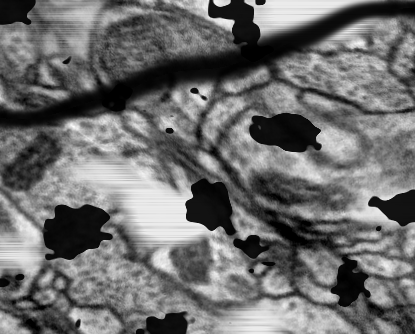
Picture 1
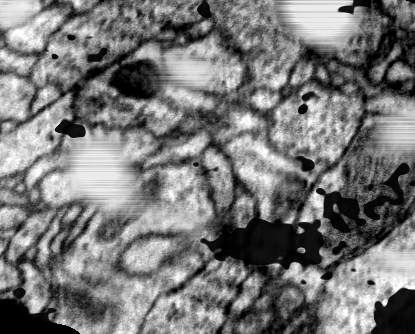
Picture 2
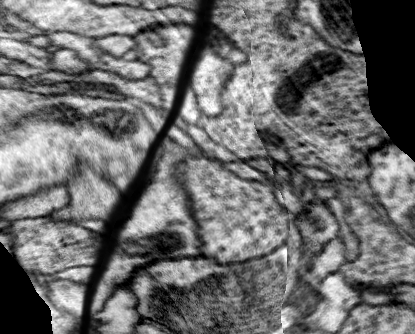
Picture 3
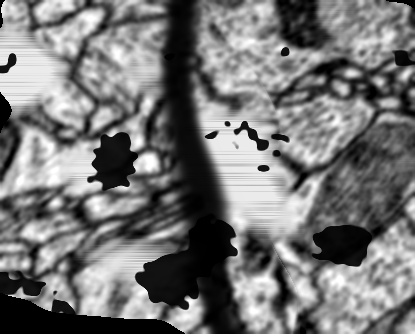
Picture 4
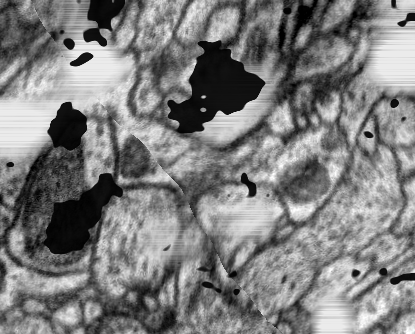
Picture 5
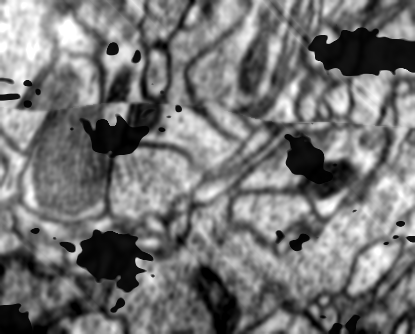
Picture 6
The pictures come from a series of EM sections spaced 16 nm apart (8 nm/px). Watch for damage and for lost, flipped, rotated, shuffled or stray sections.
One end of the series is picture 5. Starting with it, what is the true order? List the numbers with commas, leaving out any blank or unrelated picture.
5, 2, 1, 6, 4, 3

